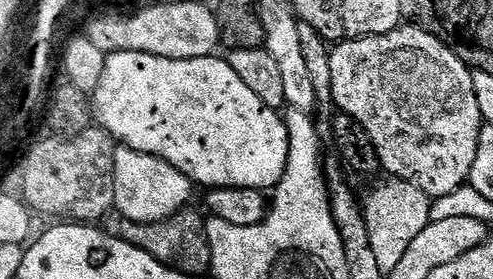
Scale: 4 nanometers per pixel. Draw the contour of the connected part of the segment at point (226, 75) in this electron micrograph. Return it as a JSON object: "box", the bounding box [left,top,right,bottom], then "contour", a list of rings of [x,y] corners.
{"box":[91,51,290,190],"contour":[[[119,51],[106,56],[103,75],[99,75],[99,87],[91,94],[91,104],[95,114],[95,121],[102,129],[106,129],[113,140],[120,143],[124,148],[143,151],[171,163],[194,186],[205,185],[206,190],[218,189],[219,187],[243,187],[244,189],[272,190],[282,179],[289,158],[289,131],[290,126],[281,122],[282,114],[278,110],[267,107],[262,103],[249,88],[243,84],[243,79],[231,71],[228,60],[220,56],[200,57],[199,59],[163,59],[159,55],[147,55],[139,51]]]}

